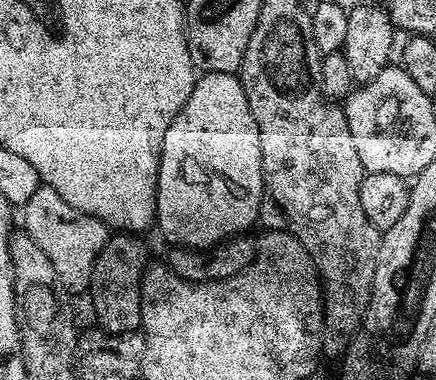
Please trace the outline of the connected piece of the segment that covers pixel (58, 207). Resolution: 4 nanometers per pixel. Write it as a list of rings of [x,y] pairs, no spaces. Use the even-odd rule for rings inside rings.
[[[43,184],[38,188],[38,192],[34,192],[34,196],[30,196],[30,200],[26,200],[22,214],[24,214],[23,233],[28,234],[30,240],[34,240],[34,244],[42,248],[42,252],[46,252],[50,264],[54,264],[54,272],[58,272],[61,287],[69,295],[80,293],[83,295],[92,282],[94,260],[98,260],[98,252],[102,252],[102,248],[109,240],[110,227],[94,216],[86,216],[86,212],[78,212],[78,208],[70,208],[70,204],[66,204],[66,200],[62,200],[62,196],[54,192],[54,188]]]

